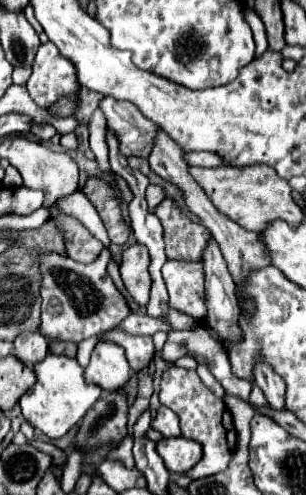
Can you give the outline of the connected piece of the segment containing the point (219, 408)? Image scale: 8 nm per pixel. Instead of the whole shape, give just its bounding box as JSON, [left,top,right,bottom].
[159,365,237,479]

